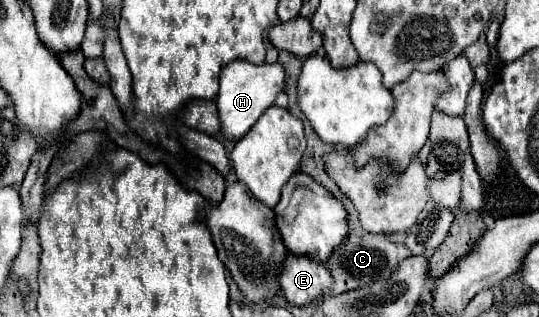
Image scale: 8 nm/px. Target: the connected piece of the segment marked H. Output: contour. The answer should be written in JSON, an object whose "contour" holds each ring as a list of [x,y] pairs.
{"contour":[[[233,61],[221,71],[219,79],[219,99],[217,99],[217,109],[219,109],[219,135],[227,141],[239,141],[263,115],[267,107],[273,105],[277,93],[283,91],[285,83],[285,71],[279,63],[273,65],[253,65],[245,61]]]}

